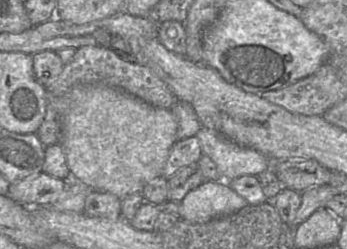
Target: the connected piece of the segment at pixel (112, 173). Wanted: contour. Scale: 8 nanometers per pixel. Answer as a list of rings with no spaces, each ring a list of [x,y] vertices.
[[[80,84],[63,98],[61,111],[61,145],[70,175],[94,190],[108,192],[120,200],[132,194],[141,194],[144,186],[160,177],[174,144],[178,124],[168,109],[156,108],[120,89],[102,84]]]

